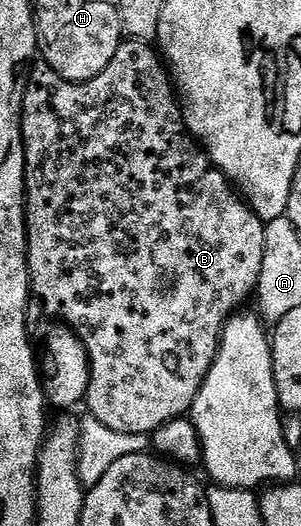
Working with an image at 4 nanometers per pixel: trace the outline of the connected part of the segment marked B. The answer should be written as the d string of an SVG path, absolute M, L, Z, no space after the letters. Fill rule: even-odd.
M131 38L129 41L123 41L120 49L116 49L116 57L108 61L108 69L92 81L83 83L70 83L60 73L53 71L49 65L41 61L35 62L31 66L26 77L26 92L22 98L22 144L26 150L26 256L30 266L30 290L33 298L38 299L46 306L46 311L50 315L59 315L61 322L69 327L78 335L79 341L83 343L87 356L90 358L90 384L87 387L84 398L84 407L89 415L100 421L101 425L106 425L109 429L117 433L142 434L153 436L154 432L159 431L165 423L170 423L173 419L181 419L189 412L194 405L194 399L198 395L202 382L206 380L206 375L212 369L212 365L218 356L218 346L222 343L222 331L226 328L226 322L231 315L239 310L238 307L246 298L253 296L258 289L260 281L260 269L264 265L264 237L266 236L266 224L263 223L253 209L250 208L249 202L232 186L226 174L214 166L210 156L196 142L190 130L186 127L186 122L182 116L180 100L176 94L176 88L172 82L172 76L164 62L163 56L149 42Z

